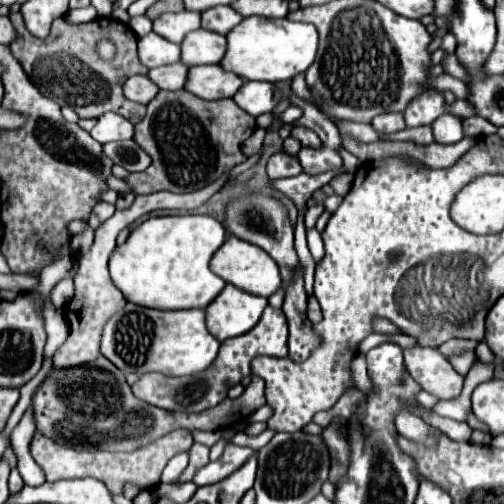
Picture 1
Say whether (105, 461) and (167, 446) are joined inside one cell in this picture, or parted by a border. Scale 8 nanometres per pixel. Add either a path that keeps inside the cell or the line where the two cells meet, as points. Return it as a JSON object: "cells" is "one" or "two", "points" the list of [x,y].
{"cells":"one","points":[[122,456]]}

